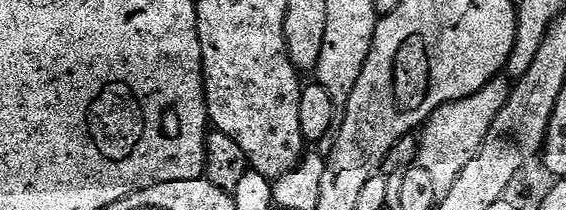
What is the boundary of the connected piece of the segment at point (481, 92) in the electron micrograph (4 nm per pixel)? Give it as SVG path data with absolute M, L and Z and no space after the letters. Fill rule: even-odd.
M496 76L490 82L486 82L478 91L467 97L458 98L455 102L447 102L443 106L434 107L430 112L431 119L422 127L423 135L417 138L417 154L427 158L425 165L429 176L433 176L435 185L440 191L445 192L455 183L456 176L475 149L479 147L479 141L487 126L494 118L495 113L503 107L505 101L505 86L503 90L502 77Z

